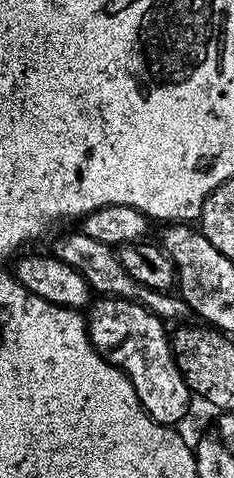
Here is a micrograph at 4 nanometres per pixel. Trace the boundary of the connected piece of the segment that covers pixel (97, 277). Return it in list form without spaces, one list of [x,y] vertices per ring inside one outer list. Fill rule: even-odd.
[[[74,230],[67,236],[60,237],[55,242],[52,252],[60,258],[60,262],[68,262],[72,270],[84,274],[88,286],[95,293],[102,296],[119,296],[122,300],[134,300],[137,304],[143,304],[145,308],[150,309],[150,312],[159,316],[163,322],[171,322],[170,320],[182,322],[191,315],[190,308],[183,302],[181,296],[173,291],[161,292],[148,286],[140,286],[140,282],[136,282],[136,278],[132,278],[124,270],[124,266],[120,266],[117,251],[111,245],[96,242],[96,238],[88,238],[88,234],[84,234],[81,230]]]

